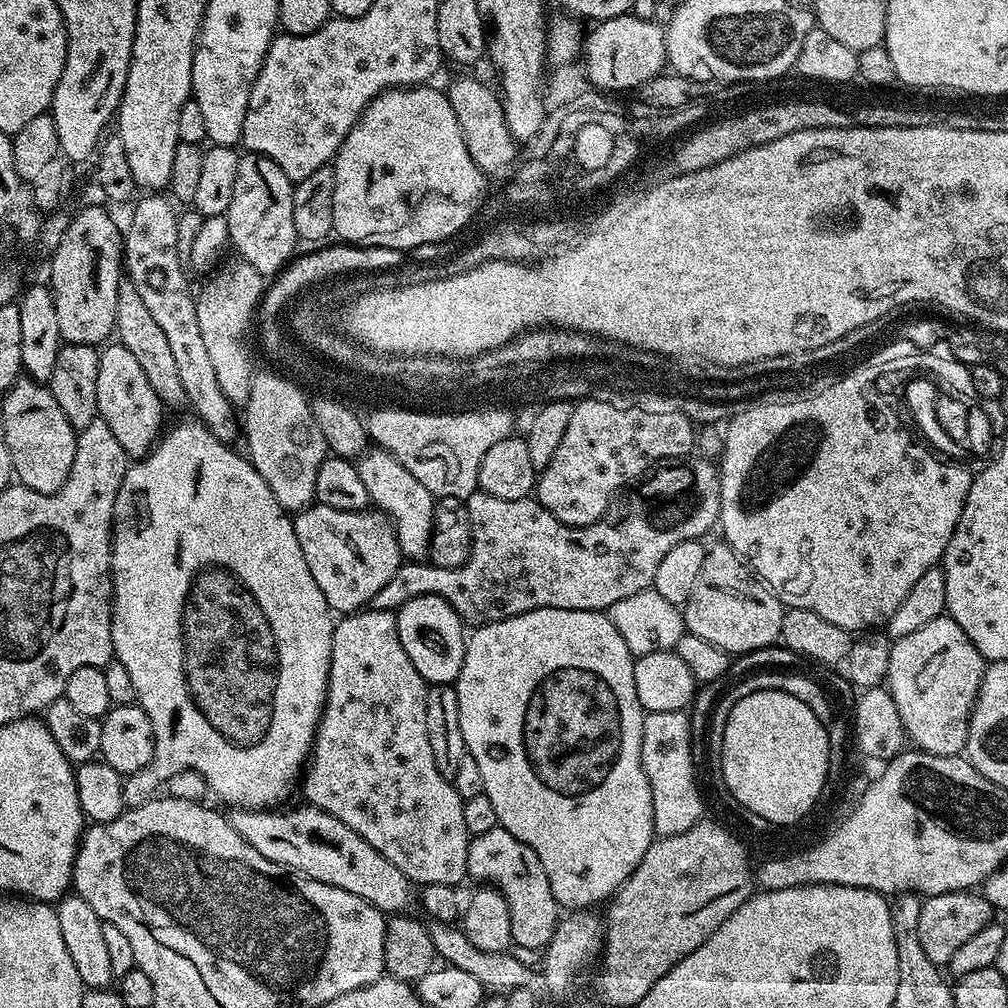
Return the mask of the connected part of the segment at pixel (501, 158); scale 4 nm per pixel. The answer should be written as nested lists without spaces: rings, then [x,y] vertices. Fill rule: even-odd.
[[[456,76],[446,87],[446,95],[454,110],[454,118],[458,118],[458,130],[462,130],[462,142],[466,142],[472,161],[480,167],[485,177],[505,177],[512,160],[512,139],[497,89],[472,76]]]

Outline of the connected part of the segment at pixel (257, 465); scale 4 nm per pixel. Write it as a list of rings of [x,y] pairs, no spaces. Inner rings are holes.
[[[257,371],[252,378],[250,398],[242,405],[242,436],[248,439],[248,460],[254,466],[254,470],[262,474],[262,482],[270,486],[270,494],[278,498],[278,506],[282,506],[289,514],[309,508],[316,499],[318,466],[324,461],[325,456],[329,455],[329,451],[322,430],[318,430],[318,422],[314,422],[309,397],[304,397],[303,390],[294,381],[287,380],[276,372]]]

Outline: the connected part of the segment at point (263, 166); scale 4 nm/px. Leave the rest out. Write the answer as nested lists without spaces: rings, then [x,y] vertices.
[[[245,151],[238,162],[238,174],[234,177],[234,198],[230,198],[230,206],[226,213],[229,224],[229,238],[235,255],[250,262],[266,278],[280,273],[297,255],[298,237],[294,230],[294,198],[292,189],[294,182],[282,174],[282,166],[270,158],[257,152]]]

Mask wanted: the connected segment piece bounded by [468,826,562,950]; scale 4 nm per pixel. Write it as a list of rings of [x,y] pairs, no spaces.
[[[499,826],[486,830],[486,834],[471,837],[468,841],[468,876],[480,880],[476,882],[481,885],[498,889],[506,898],[506,906],[510,906],[512,943],[517,949],[547,948],[562,919],[562,909],[554,898],[554,890],[550,890],[550,878],[546,878],[538,854],[534,854],[526,842],[518,842],[514,834]]]

